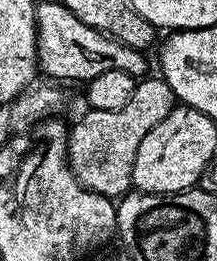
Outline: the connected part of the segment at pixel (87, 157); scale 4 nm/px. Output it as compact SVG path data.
M159 75L136 80L129 103L125 103L125 107L117 107L117 111L88 108L87 114L75 126L70 126L67 135L67 162L71 164L79 184L112 199L122 198L132 188L133 159L137 159L141 139L145 139L145 135L149 135L149 131L153 131L153 127L157 127L157 123L176 108L175 93Z

